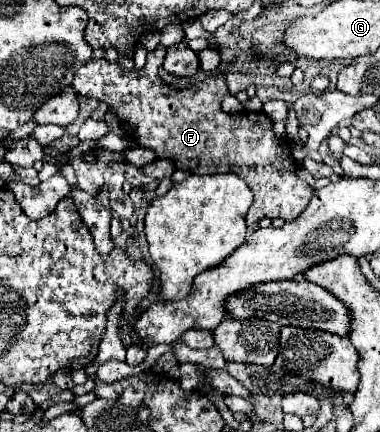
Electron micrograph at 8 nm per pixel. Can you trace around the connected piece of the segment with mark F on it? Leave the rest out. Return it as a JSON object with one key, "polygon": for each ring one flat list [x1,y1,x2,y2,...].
{"polygon":[[148,52,145,68,141,72,127,72,119,62,107,62,105,58,89,60,89,64,83,64,77,70,73,88,83,96,103,100,109,104,109,108,115,108,119,112,121,122,125,122,131,128,131,136,135,136,141,146,155,150,159,158,173,158,177,162,177,170,189,170,193,174,221,174,221,172,239,174,255,194,253,206,247,212,249,226,253,226,261,218,283,218,283,220,297,218,309,204,313,196,313,188,309,188,303,180,295,176,293,158,281,160,277,156,281,142,277,140,271,128,271,118,263,112,245,112,245,110,239,114,225,114,221,110,221,102,229,92,223,74,217,74,193,88,177,92,159,80,158,71,159,68,151,66,151,52]]}

